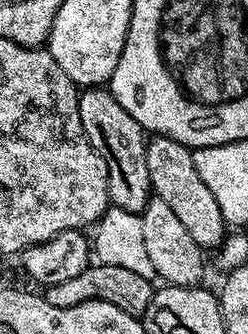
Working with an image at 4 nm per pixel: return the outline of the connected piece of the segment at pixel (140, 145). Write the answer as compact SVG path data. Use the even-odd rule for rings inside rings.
M87 88L80 93L79 111L81 112L81 128L85 128L85 136L89 144L105 160L105 168L109 176L110 205L124 209L125 212L142 214L153 196L150 184L148 165L146 164L146 148L148 139L145 131L125 108L121 108L118 100L107 88Z

